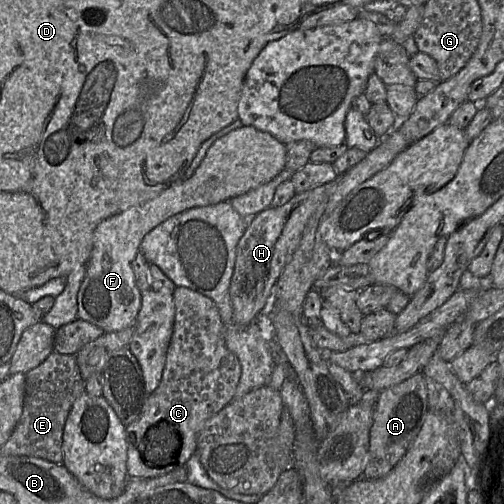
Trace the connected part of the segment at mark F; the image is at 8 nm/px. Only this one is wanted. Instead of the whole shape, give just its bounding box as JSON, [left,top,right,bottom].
[77,125,286,333]

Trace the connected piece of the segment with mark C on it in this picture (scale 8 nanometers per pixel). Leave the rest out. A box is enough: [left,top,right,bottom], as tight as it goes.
[126,264,241,478]

